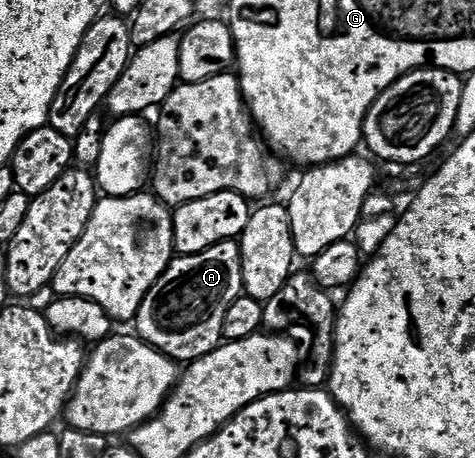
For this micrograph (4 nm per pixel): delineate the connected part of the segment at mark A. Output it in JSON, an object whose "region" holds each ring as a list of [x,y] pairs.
{"region":[[[240,241],[219,242],[198,254],[174,257],[143,300],[135,319],[136,333],[178,364],[207,356],[222,345],[223,319],[227,308],[242,297],[242,284]]]}

